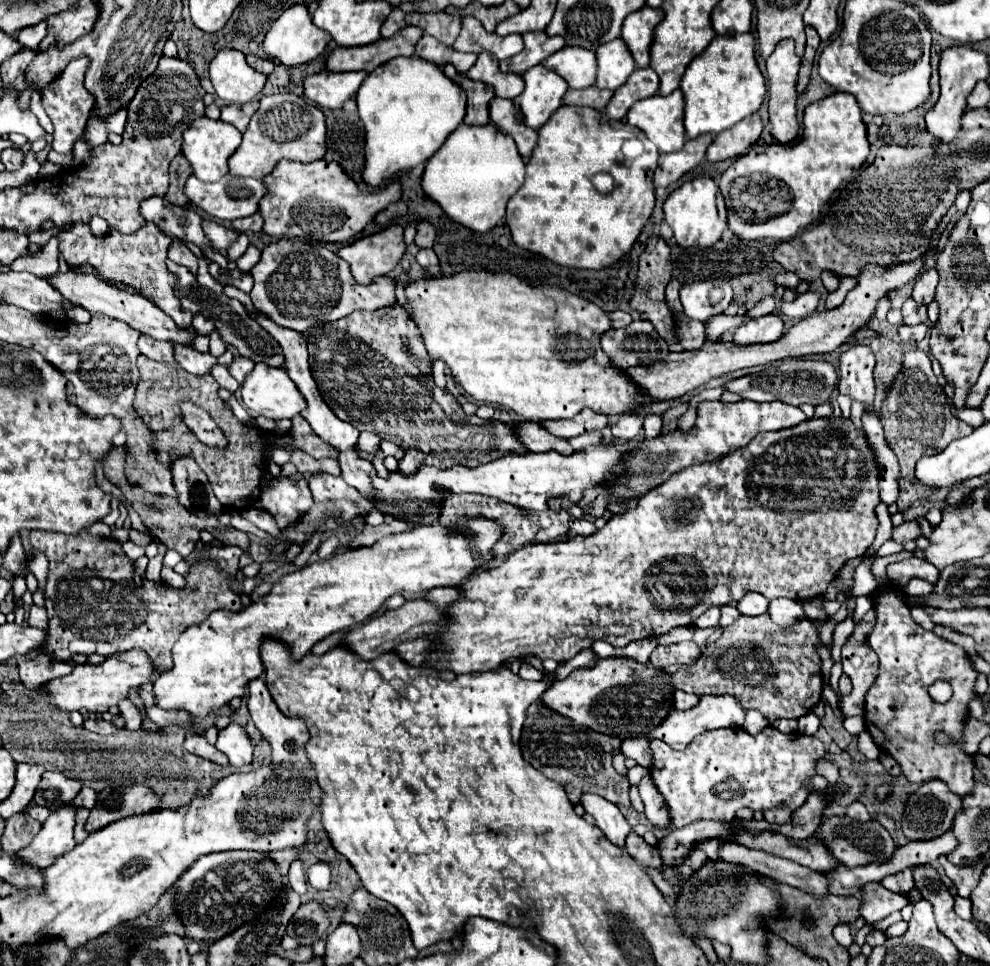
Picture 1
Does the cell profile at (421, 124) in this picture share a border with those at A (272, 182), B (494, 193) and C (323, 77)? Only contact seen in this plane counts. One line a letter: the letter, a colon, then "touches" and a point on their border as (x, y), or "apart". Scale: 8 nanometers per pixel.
A: touches (377, 188)
B: touches (443, 143)
C: touches (360, 85)

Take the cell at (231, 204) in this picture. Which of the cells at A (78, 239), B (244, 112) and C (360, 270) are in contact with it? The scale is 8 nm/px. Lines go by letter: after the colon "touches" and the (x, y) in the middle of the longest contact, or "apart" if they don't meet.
A: apart
B: apart
C: apart

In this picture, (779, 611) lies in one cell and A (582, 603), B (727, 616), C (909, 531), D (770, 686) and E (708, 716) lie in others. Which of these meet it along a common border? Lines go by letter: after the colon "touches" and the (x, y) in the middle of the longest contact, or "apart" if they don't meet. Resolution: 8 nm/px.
A: touches (785, 597)
B: apart
C: apart
D: touches (780, 624)
E: apart

